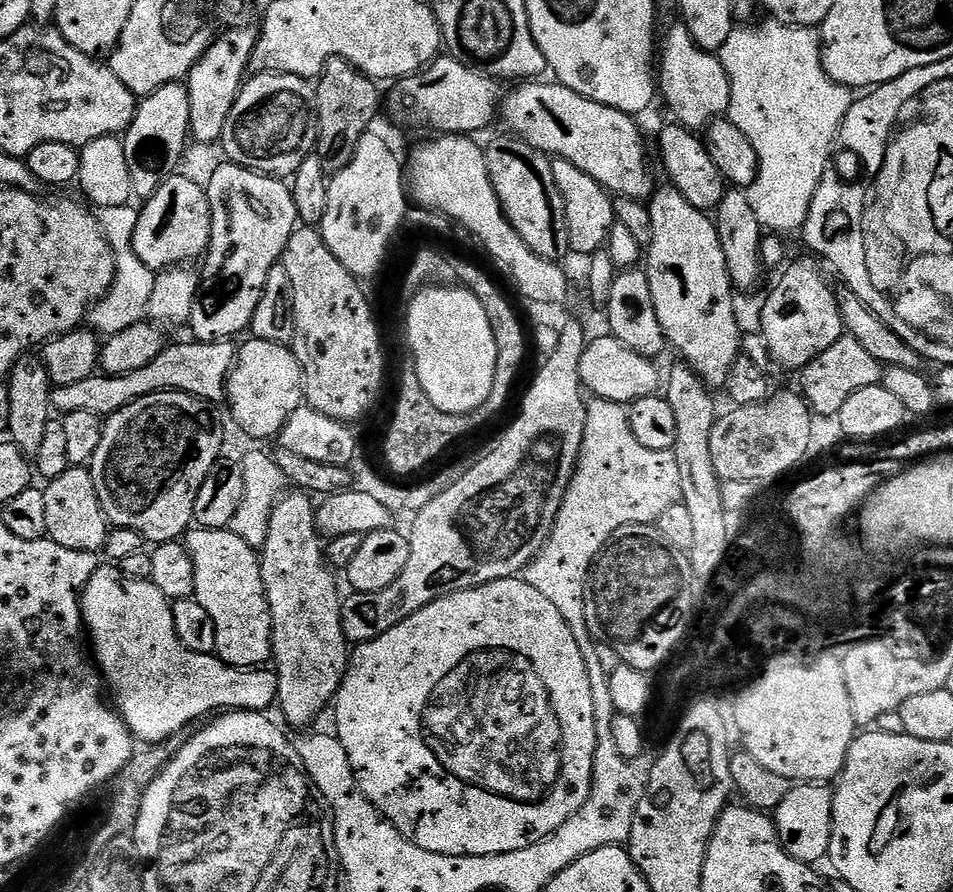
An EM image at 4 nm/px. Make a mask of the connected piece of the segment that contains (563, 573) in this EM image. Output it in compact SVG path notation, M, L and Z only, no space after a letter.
M589 399L576 472L568 484L548 541L524 569L523 580L558 609L566 626L586 629L584 591L600 551L620 528L632 530L637 527L635 524L655 525L664 511L681 503L681 490L682 474L678 474L678 458L673 452L642 446L634 438L634 430L630 430L625 405Z

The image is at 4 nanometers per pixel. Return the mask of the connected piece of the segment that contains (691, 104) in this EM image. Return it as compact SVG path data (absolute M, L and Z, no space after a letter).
M676 23L660 48L662 68L658 70L658 90L673 116L683 127L693 130L705 129L712 121L725 115L729 108L730 84L719 57L702 50L689 34L683 23Z

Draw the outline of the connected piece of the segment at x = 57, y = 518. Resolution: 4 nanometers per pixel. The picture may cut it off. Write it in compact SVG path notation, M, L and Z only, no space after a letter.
M70 466L58 478L47 481L43 494L46 498L47 539L79 552L99 553L103 549L110 525L96 497L92 473L87 467Z

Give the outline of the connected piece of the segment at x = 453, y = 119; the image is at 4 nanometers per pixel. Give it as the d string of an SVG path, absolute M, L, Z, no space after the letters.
M441 54L424 69L412 76L403 77L391 85L392 93L387 93L386 108L389 108L400 120L408 124L429 124L432 128L440 128L441 133L454 136L472 136L476 132L484 132L492 123L497 123L498 109L502 103L501 85L493 77L476 68L466 66L455 60L450 54Z

